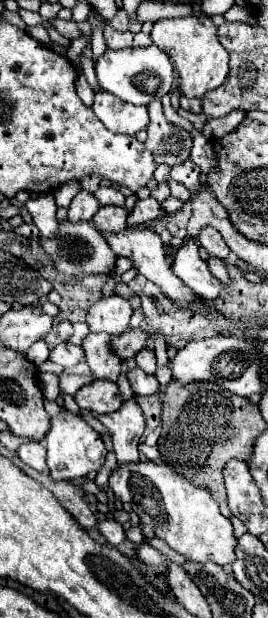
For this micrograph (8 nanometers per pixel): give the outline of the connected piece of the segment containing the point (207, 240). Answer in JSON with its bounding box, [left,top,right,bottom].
[199,227,231,259]

